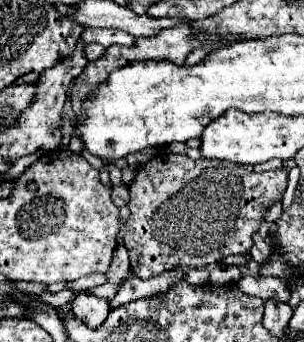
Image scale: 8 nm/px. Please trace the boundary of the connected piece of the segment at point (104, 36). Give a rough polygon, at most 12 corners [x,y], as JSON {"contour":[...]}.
{"contour":[[85,28],[85,42],[135,46],[137,38],[109,28]]}

